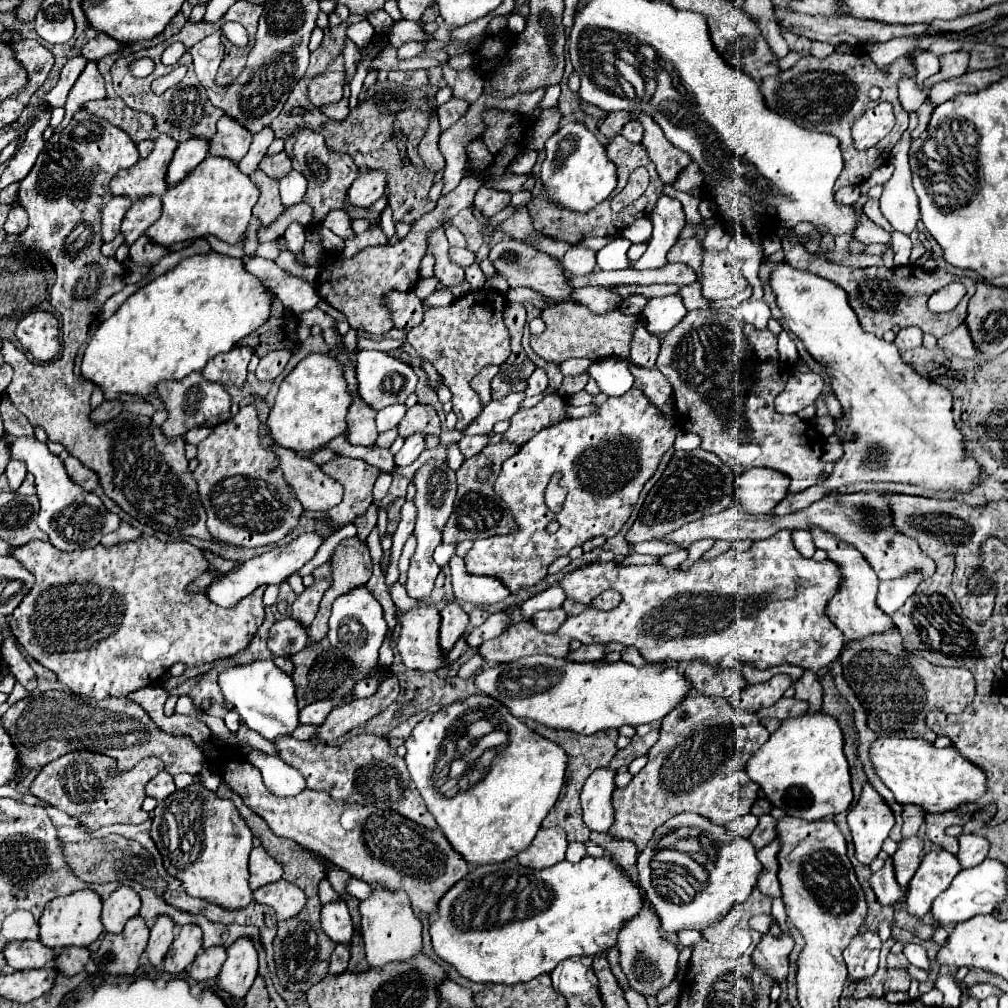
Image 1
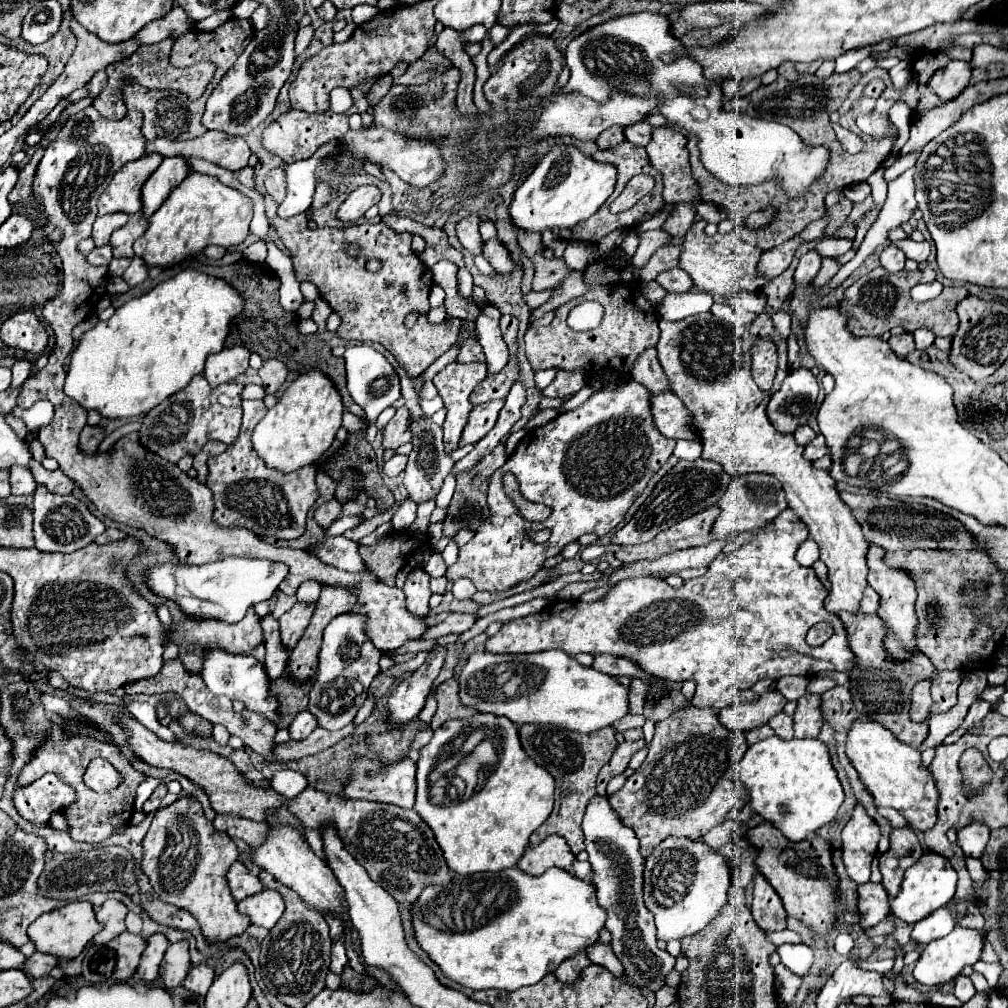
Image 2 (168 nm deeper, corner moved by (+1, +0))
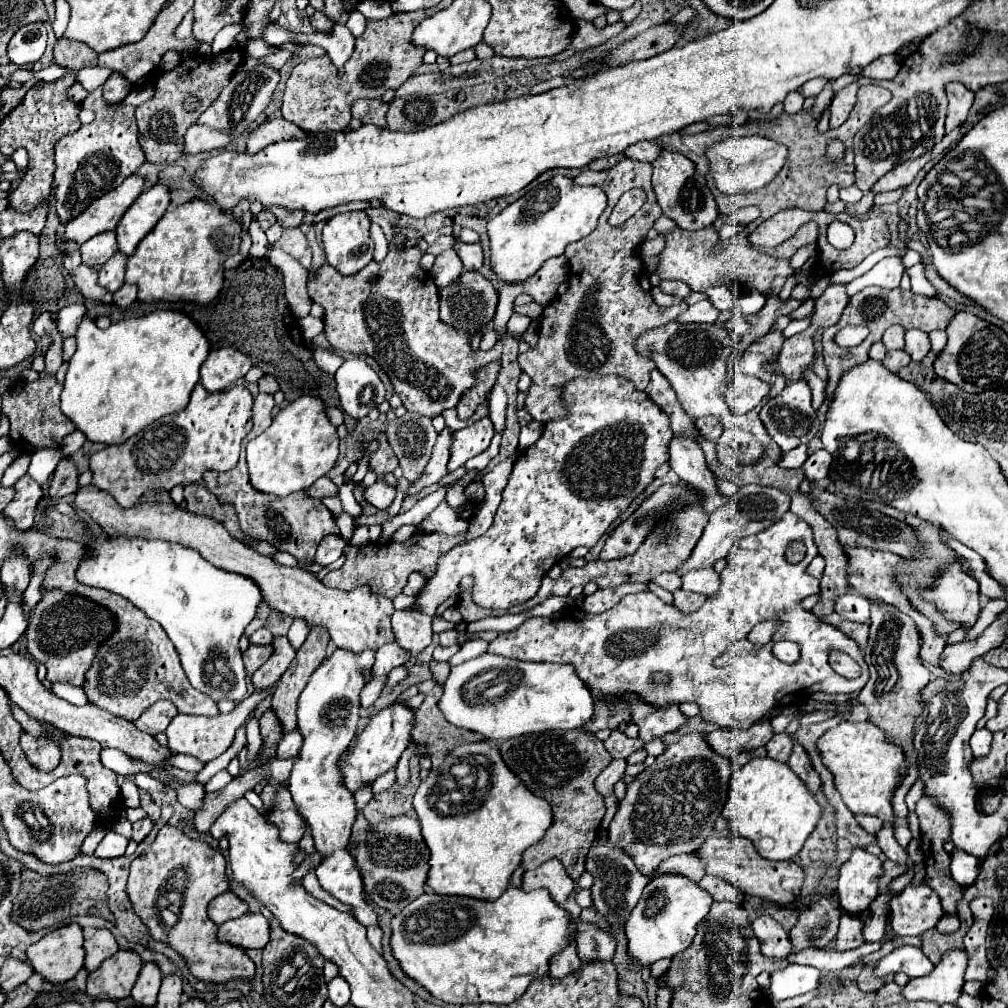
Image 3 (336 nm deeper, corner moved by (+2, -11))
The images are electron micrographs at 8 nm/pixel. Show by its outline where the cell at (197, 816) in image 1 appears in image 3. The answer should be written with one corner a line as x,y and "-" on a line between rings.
163,825
155,837
155,841
131,863
131,873
127,881
127,895
133,905
133,911
137,917
141,917
143,925
149,929
149,937
153,941
167,943
171,949
175,949
179,955
183,955
189,973
195,979
201,979
205,983
227,983
233,979
253,981
255,979
255,963
245,955
243,949
219,943
215,939
217,925
207,917
207,905
211,899
215,899
221,893
229,891
229,879
225,873
225,857
221,851
211,849
207,843
189,839
181,827

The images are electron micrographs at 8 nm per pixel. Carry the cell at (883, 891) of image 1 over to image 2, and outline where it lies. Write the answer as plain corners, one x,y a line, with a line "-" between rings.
860,884
858,886
858,896
860,896
860,924
864,928
870,928
878,924
882,918
890,914
890,896
886,894
882,884

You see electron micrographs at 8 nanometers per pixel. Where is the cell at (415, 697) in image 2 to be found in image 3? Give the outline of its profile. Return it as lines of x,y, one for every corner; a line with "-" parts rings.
395,703
389,705
387,709
379,711
369,725
355,737
355,741
349,745
347,759
337,763
337,767
343,773
343,785
355,793
361,785
369,785
373,783
379,775
387,773
389,769
393,769
401,757
401,753
407,749
409,745
409,737
411,737
411,729
413,729
413,711
409,707
405,707
403,703

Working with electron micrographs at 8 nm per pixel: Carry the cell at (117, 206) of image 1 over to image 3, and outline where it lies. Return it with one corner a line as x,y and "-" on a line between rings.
105,231
101,235
95,235
87,243
81,245
81,259
89,267
103,265
117,253
117,239
115,231

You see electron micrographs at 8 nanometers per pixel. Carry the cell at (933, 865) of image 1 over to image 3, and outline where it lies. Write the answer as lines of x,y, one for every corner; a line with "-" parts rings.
925,881
921,885
907,885
903,893
889,903
889,919
897,937
921,935
923,931
933,929
941,915
941,901

